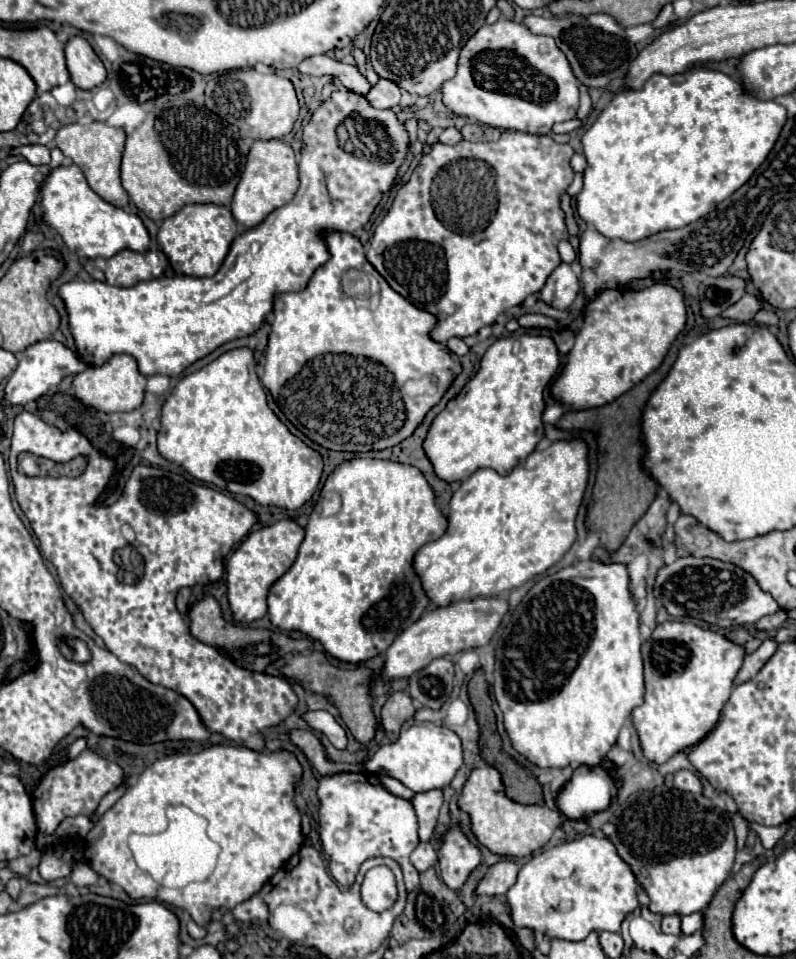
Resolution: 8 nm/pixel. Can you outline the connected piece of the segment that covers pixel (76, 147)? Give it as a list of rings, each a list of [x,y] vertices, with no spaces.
[[[92,122],[92,124],[68,124],[62,126],[56,134],[56,146],[62,150],[66,158],[70,158],[76,166],[82,168],[90,188],[110,202],[112,206],[126,208],[128,206],[128,194],[120,184],[120,160],[124,152],[126,132],[122,128],[112,128],[104,122]]]

